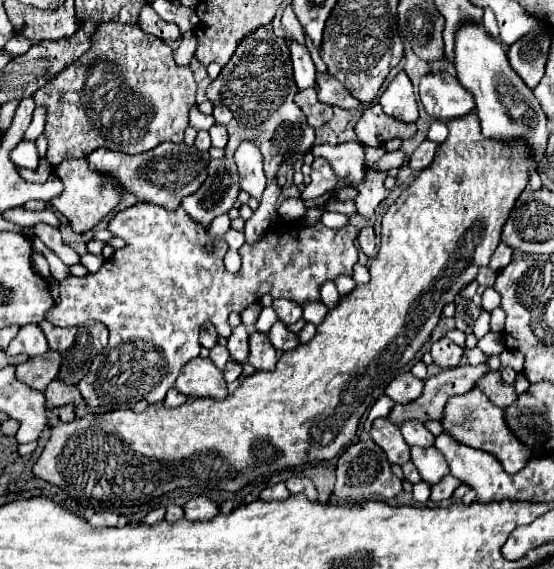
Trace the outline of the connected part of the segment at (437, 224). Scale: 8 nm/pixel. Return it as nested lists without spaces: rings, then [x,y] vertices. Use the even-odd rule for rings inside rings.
[[[468,113],[466,117],[458,117],[454,121],[448,123],[448,137],[446,141],[438,147],[438,153],[432,161],[430,167],[422,169],[416,179],[410,183],[408,189],[402,191],[402,195],[388,207],[388,211],[382,217],[382,241],[380,241],[380,251],[374,257],[372,265],[370,265],[370,281],[366,285],[358,285],[352,293],[344,295],[336,309],[328,311],[326,319],[322,325],[318,325],[318,331],[314,335],[312,341],[296,347],[294,351],[286,351],[282,353],[282,357],[276,363],[274,371],[256,371],[250,377],[246,377],[240,387],[230,393],[226,399],[222,401],[212,401],[212,399],[194,399],[190,403],[184,403],[180,407],[168,409],[162,405],[150,405],[146,407],[142,413],[134,413],[130,409],[118,409],[118,411],[110,411],[110,413],[90,413],[82,419],[74,419],[72,423],[60,423],[52,429],[50,439],[44,447],[44,451],[40,453],[40,457],[34,463],[32,473],[42,479],[48,481],[60,489],[64,489],[70,497],[74,497],[78,503],[82,503],[84,507],[90,507],[94,511],[110,511],[114,507],[130,507],[130,505],[142,505],[154,497],[160,497],[162,493],[174,491],[178,487],[192,487],[192,485],[212,485],[218,487],[222,491],[230,491],[236,493],[242,487],[246,487],[248,483],[252,483],[254,479],[262,477],[260,469],[266,469],[268,473],[276,473],[276,471],[284,471],[288,467],[300,467],[306,463],[314,463],[314,461],[326,461],[336,457],[344,445],[348,445],[358,429],[358,421],[364,415],[366,407],[374,403],[372,391],[374,385],[380,387],[382,383],[386,383],[386,379],[394,377],[404,365],[408,365],[414,355],[420,351],[420,347],[426,343],[426,339],[430,337],[432,329],[436,327],[438,319],[442,317],[442,309],[452,303],[456,299],[456,295],[476,279],[476,271],[480,265],[488,265],[494,249],[500,243],[500,233],[502,233],[502,225],[506,223],[516,197],[524,191],[526,183],[528,183],[528,165],[532,165],[530,161],[530,153],[526,151],[526,147],[522,143],[516,145],[502,145],[498,141],[490,141],[486,137],[482,137],[480,133],[480,125],[478,125],[478,117],[476,113]],[[90,469],[92,471],[102,471],[102,477],[90,477]]]

